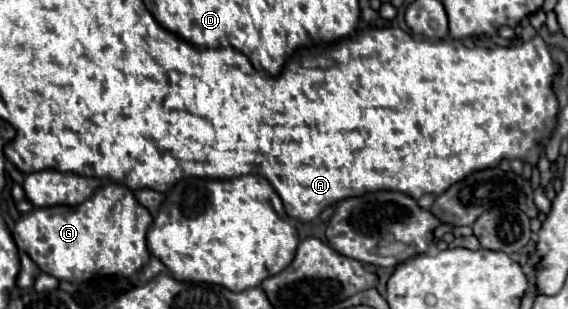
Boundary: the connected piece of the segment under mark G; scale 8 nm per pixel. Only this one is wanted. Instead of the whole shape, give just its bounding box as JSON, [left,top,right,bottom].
[16,184,152,282]

